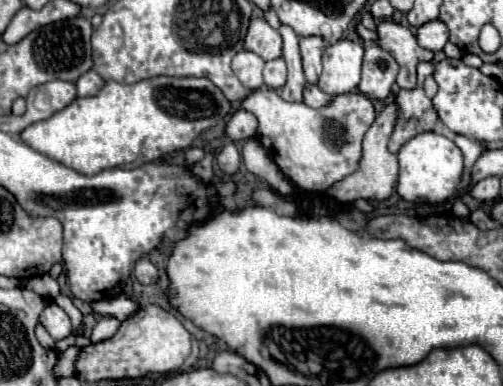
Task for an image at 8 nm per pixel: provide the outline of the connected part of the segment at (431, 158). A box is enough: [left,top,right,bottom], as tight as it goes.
[397,132,463,204]

